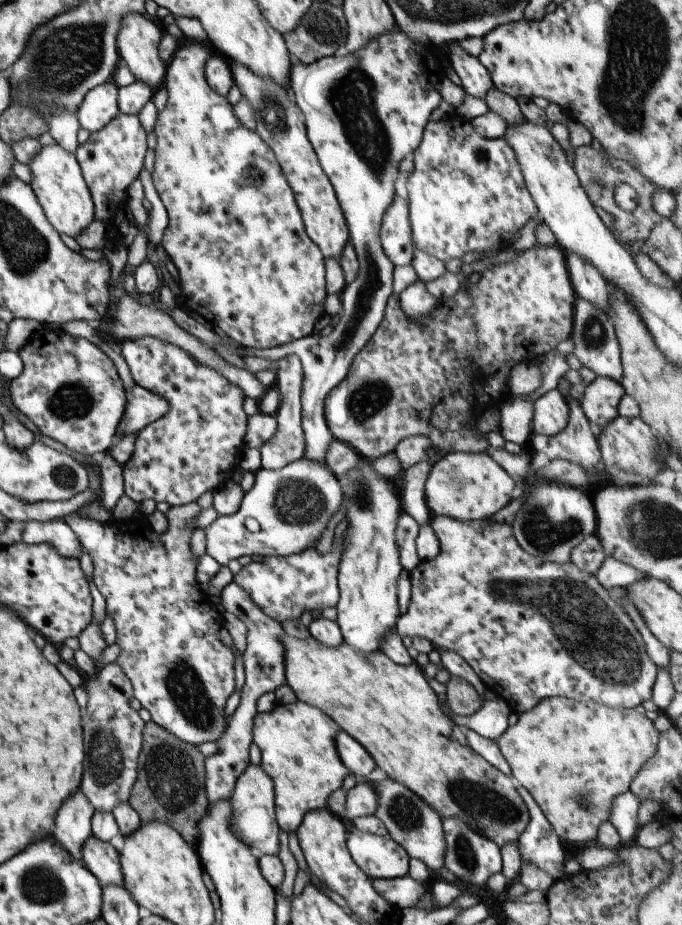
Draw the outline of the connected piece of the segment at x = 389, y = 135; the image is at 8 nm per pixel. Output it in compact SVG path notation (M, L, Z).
M398 26L389 33L371 40L359 51L342 52L332 57L324 57L311 63L296 63L291 60L289 70L289 88L296 104L305 120L306 132L320 166L332 183L337 199L339 200L344 218L347 222L349 241L354 247L359 269L356 278L347 283L340 293L341 311L340 320L330 334L310 336L297 341L276 346L276 348L254 348L243 346L233 341L218 326L213 327L216 333L225 342L232 343L236 353L241 356L256 356L270 361L279 361L291 354L297 354L303 368L303 381L301 384L302 428L305 434L305 456L323 463L328 445L334 435L328 428L324 407L328 393L344 380L348 374L354 357L364 348L367 340L376 332L380 321L385 315L385 306L393 292L394 264L386 256L380 240L380 229L384 213L391 206L396 193L394 184L398 180L398 165L404 157L420 146L428 119L440 101L443 100L436 90L446 74L446 62L437 56L432 46L422 46L408 35L404 34Z

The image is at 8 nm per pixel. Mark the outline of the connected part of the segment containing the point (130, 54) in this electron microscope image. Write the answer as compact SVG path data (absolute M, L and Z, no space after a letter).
M130 12L130 14L123 17L123 22L117 34L121 61L127 64L128 70L136 77L136 81L148 84L153 92L163 86L167 76L168 64L160 58L158 53L158 44L160 44L163 35L161 24L156 23L154 20L149 20L136 12Z

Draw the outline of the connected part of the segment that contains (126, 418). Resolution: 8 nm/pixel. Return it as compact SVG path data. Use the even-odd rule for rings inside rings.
M136 386L132 392L132 399L127 400L125 413L119 426L124 426L125 436L132 431L138 432L162 418L169 408L168 400L163 396Z

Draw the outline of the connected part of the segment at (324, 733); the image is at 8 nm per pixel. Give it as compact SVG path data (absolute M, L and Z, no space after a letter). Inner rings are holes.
M298 700L292 704L282 704L278 702L270 712L256 713L253 720L253 742L256 743L261 750L260 765L262 765L262 768L268 773L268 776L272 777L275 786L275 817L279 828L284 830L286 834L292 834L292 832L295 833L297 831L297 828L301 825L301 820L305 812L326 807L329 794L332 794L332 791L340 788L342 782L344 782L344 778L350 774L346 765L340 760L337 746L335 745L335 736L340 729L341 728L332 720L331 716L324 714L319 708L307 705Z

